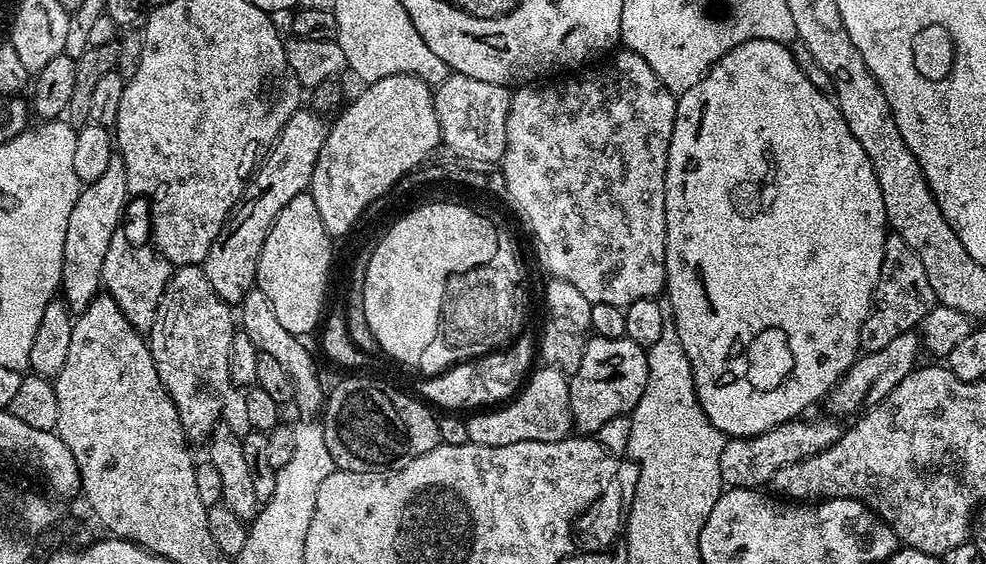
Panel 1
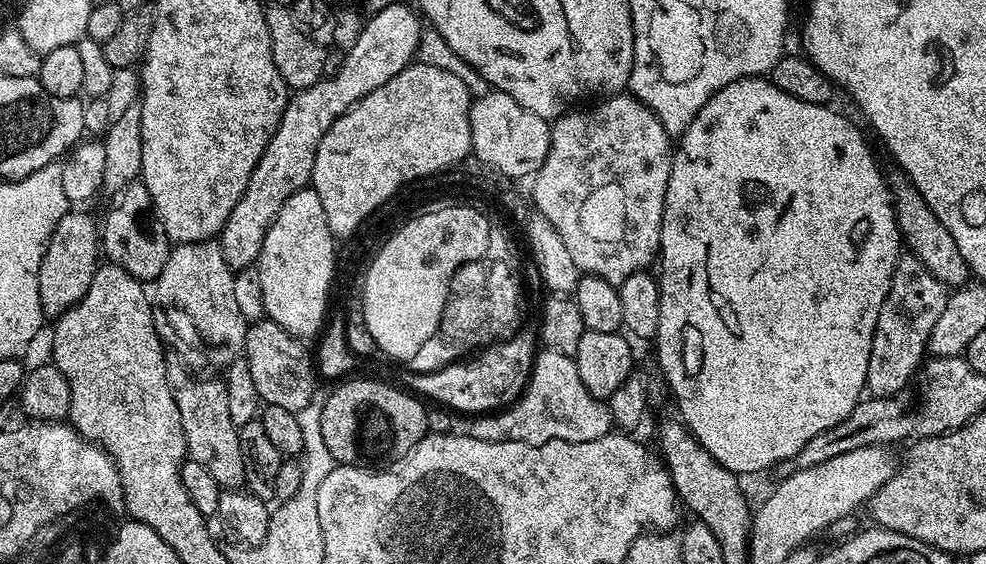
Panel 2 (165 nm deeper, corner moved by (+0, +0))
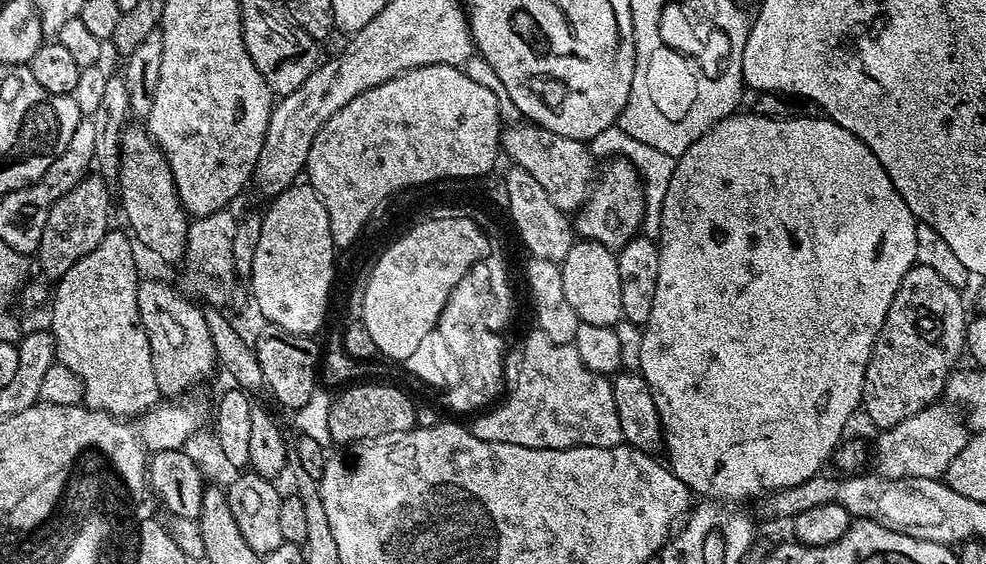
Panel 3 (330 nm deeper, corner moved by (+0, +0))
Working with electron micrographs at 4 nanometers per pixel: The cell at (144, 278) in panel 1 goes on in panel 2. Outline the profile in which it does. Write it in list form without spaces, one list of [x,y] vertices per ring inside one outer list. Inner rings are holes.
[[[130,182],[122,191],[115,193],[112,209],[104,216],[104,224],[100,228],[102,252],[111,263],[122,266],[126,274],[130,274],[141,282],[155,282],[158,274],[162,274],[162,266],[166,266],[166,258],[170,244],[159,231],[151,232],[140,225],[140,215],[152,207],[152,199],[143,182]]]

